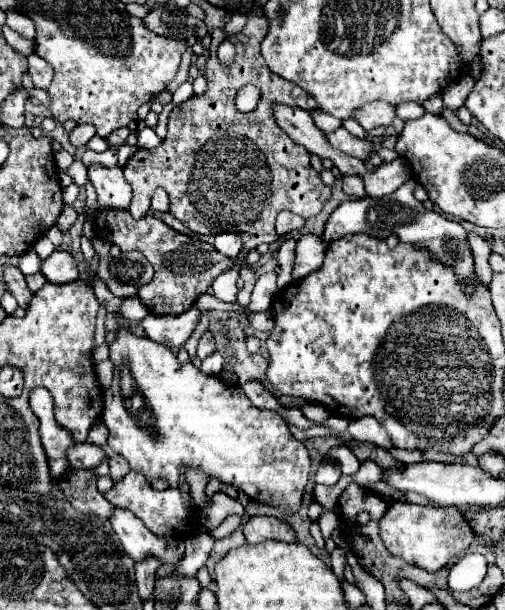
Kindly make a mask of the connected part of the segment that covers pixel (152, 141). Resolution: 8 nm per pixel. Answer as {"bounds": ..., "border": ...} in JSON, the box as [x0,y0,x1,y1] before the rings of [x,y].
{"bounds":[136,126,162,150],"border":[[[146,126],[146,128],[142,128],[142,130],[138,132],[138,144],[136,144],[136,146],[150,150],[150,148],[156,148],[160,142],[162,142],[162,140],[156,136],[156,132]]]}

